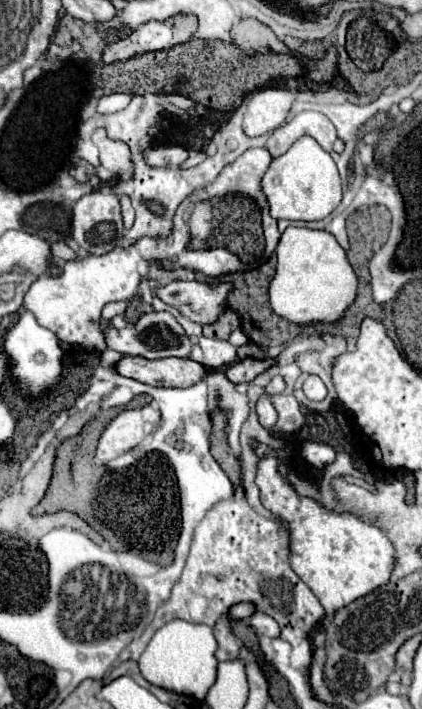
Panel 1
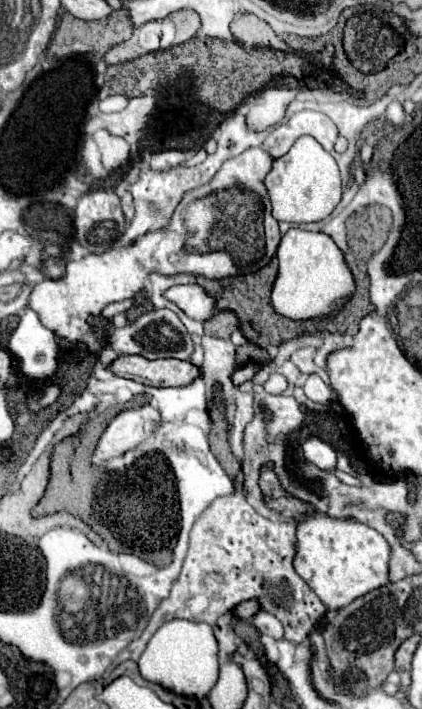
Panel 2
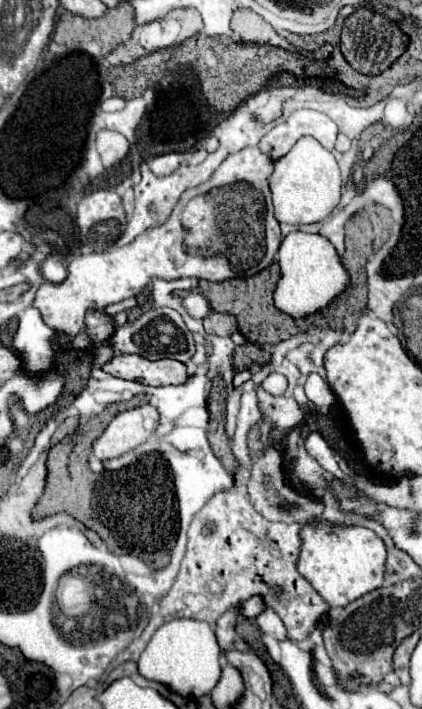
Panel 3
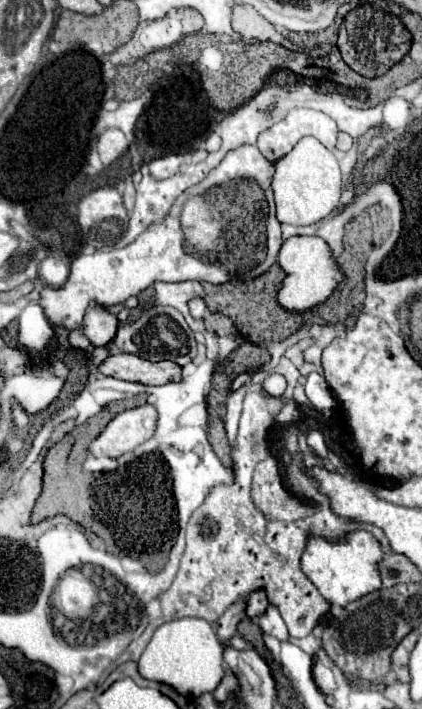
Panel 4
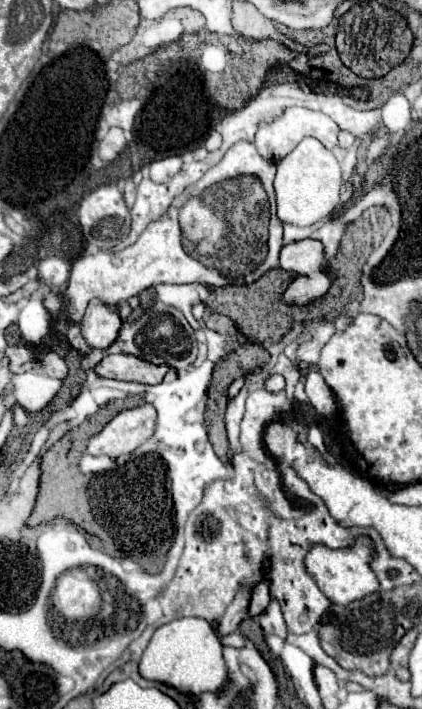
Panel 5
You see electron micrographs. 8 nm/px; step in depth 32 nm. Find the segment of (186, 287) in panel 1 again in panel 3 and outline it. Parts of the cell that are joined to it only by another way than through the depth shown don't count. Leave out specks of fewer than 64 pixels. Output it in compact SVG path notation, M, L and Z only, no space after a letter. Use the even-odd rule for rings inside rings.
M190 290L190 292L182 292L182 296L184 296L184 306L192 318L206 318L206 314L210 314L208 300L200 292Z

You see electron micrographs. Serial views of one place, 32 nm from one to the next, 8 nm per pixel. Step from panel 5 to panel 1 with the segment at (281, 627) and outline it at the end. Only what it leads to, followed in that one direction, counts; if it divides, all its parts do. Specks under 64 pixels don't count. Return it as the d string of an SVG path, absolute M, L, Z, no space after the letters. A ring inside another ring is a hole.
M256 612L250 616L250 624L254 626L254 630L258 634L264 634L264 636L272 636L272 638L278 638L280 636L280 626L278 622L274 622L274 618L270 618L268 614L262 614L262 612Z

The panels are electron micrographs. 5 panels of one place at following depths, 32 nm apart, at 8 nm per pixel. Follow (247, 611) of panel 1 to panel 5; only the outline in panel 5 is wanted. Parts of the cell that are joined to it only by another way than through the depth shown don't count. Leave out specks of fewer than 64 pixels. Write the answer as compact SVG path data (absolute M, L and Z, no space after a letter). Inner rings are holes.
M260 582L252 590L252 602L250 602L250 616L258 616L264 612L264 608L270 602L270 582Z

